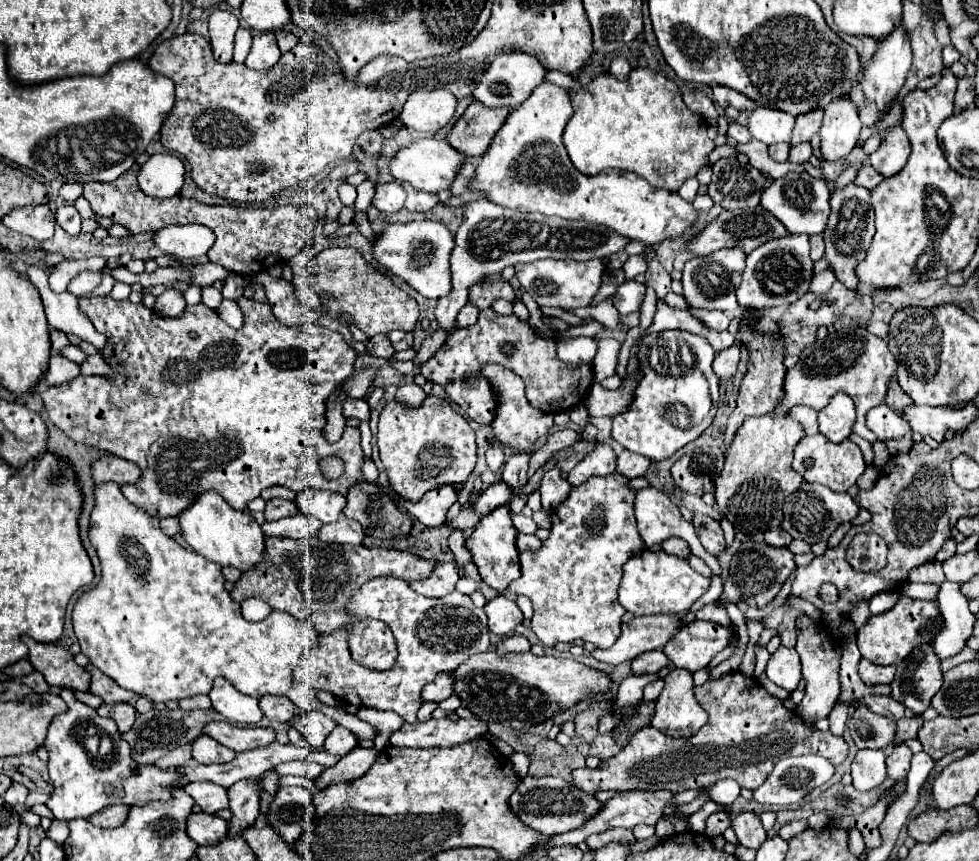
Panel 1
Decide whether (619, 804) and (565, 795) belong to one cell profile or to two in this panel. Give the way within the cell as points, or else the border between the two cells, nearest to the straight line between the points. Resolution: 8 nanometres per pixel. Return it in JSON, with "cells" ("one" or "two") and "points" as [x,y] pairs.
{"cells":"two","points":[[550,837],[583,827],[584,823],[587,823],[591,818],[599,814],[604,804]]}

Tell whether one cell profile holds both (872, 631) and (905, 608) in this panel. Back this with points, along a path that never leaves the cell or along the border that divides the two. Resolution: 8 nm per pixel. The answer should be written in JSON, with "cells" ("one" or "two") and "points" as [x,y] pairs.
{"cells":"one","points":[[890,619]]}

